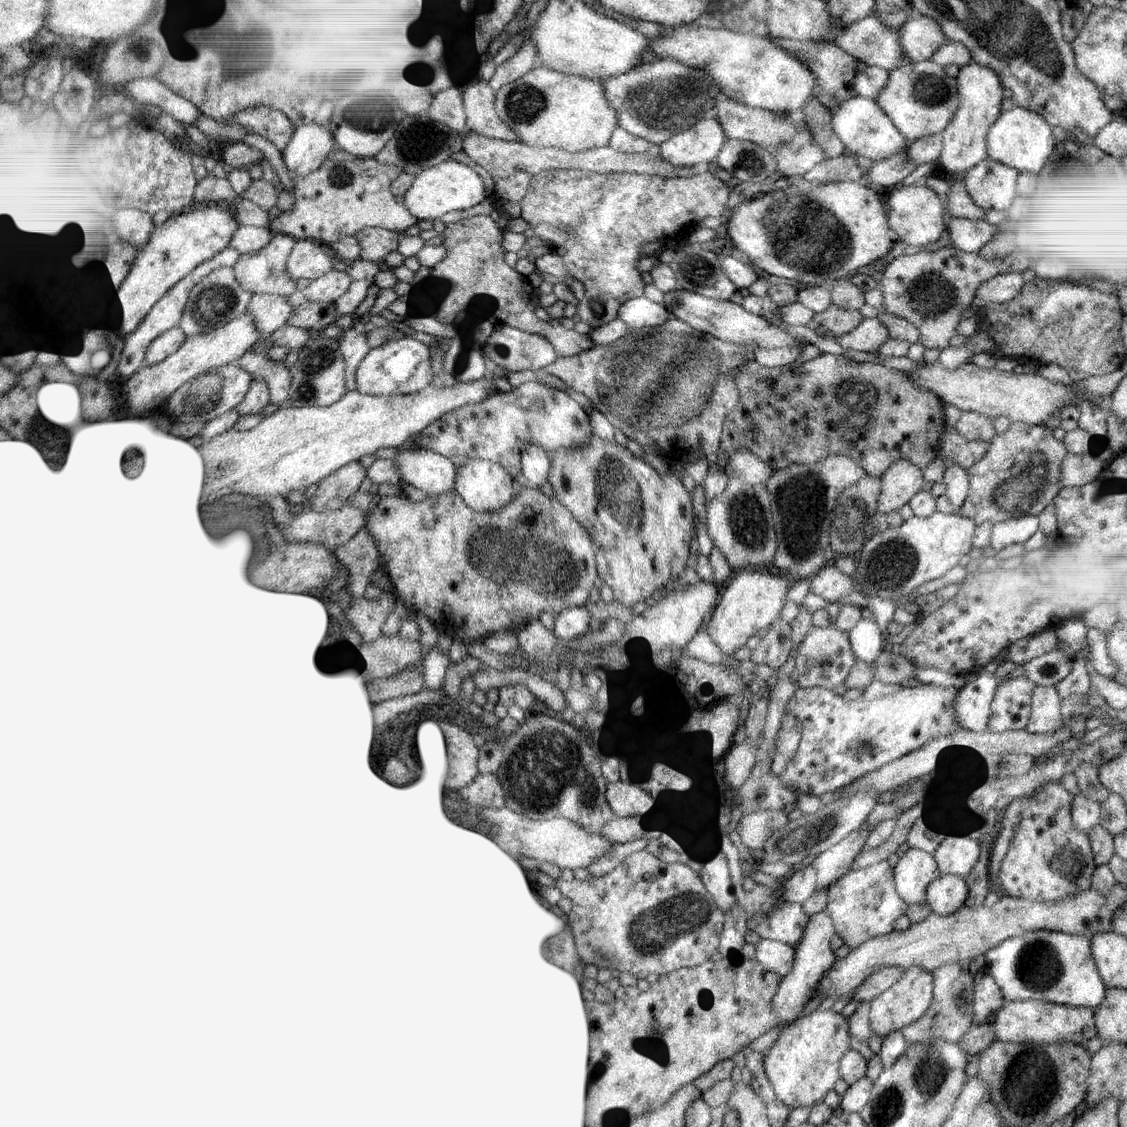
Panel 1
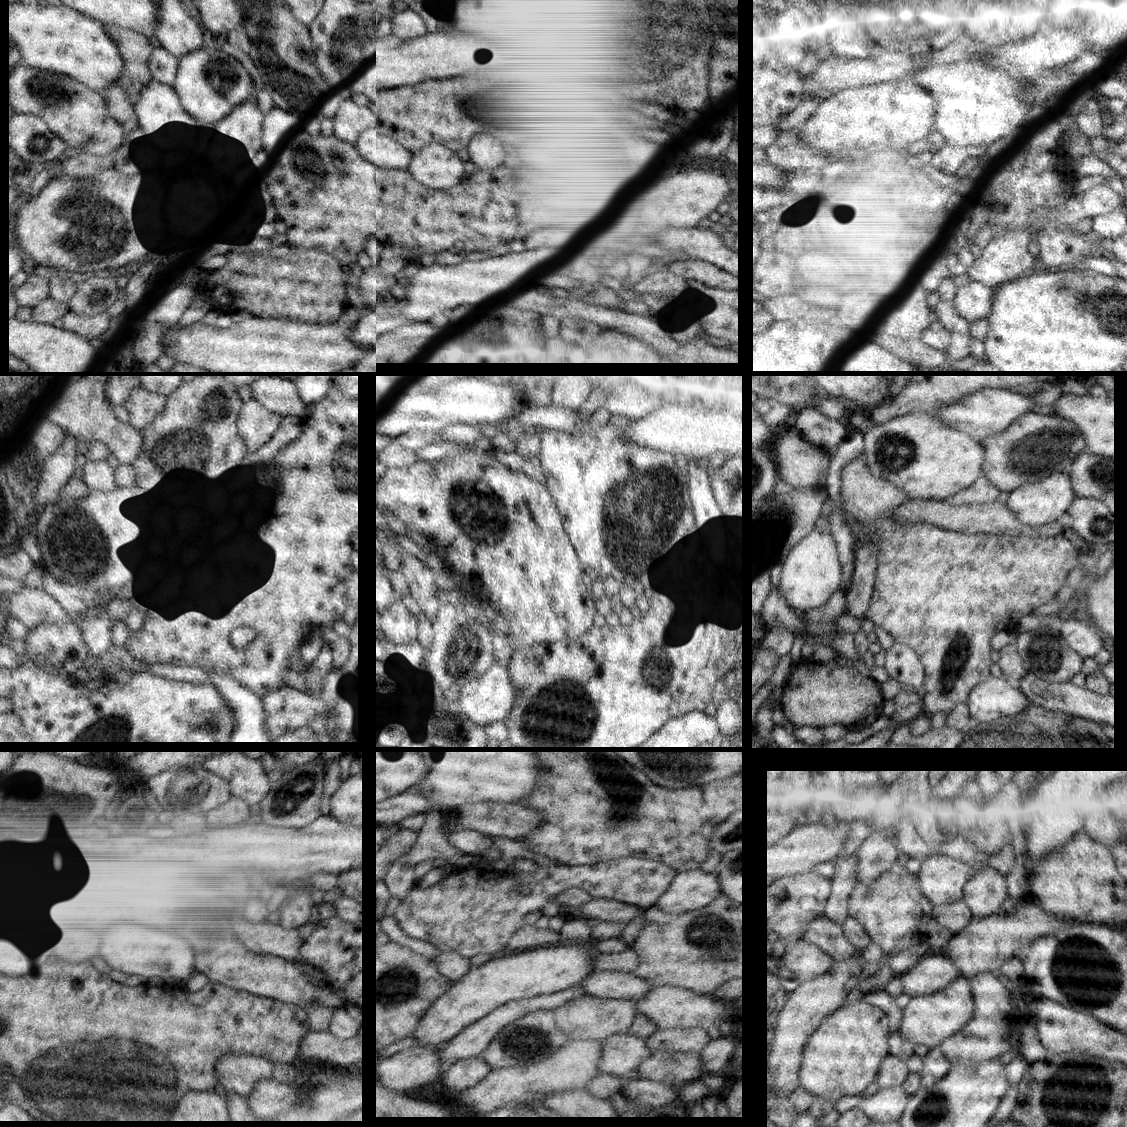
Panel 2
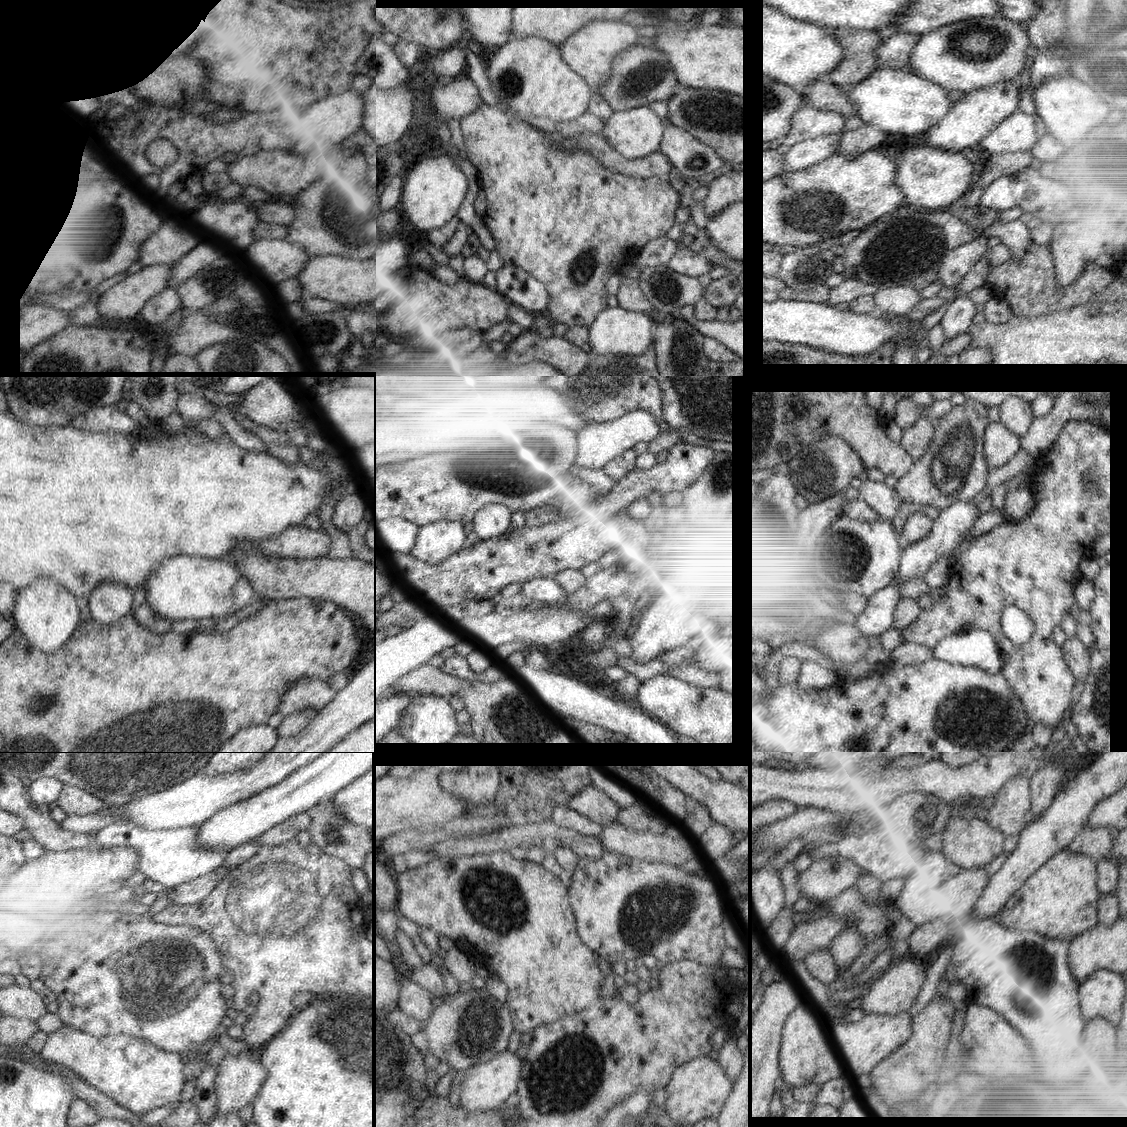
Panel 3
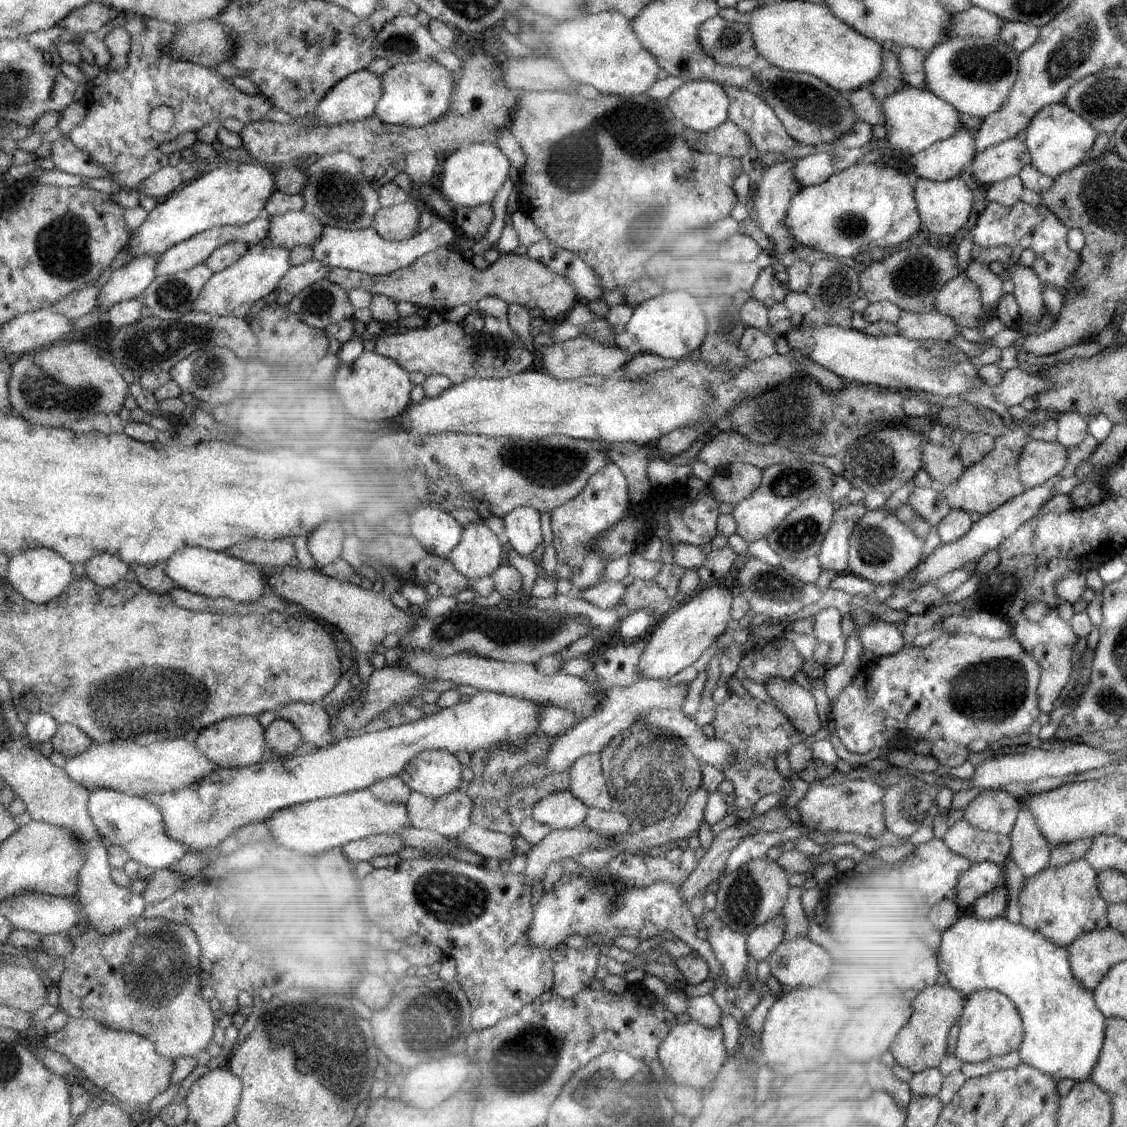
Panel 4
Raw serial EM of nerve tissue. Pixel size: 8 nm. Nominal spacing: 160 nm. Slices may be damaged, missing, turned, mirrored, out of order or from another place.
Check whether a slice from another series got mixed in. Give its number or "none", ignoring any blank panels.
none

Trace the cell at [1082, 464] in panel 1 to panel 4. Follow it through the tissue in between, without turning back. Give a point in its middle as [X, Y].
[1040, 461]

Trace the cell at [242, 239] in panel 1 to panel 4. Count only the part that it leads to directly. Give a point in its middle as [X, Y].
[296, 228]

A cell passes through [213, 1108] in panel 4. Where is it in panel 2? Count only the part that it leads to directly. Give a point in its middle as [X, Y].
[975, 302]

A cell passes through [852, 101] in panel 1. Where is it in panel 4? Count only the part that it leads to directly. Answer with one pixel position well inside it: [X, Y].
[915, 119]

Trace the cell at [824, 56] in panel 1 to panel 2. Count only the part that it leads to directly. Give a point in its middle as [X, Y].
[135, 49]

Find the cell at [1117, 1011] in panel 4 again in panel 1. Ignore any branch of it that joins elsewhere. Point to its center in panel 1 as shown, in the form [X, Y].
[1118, 961]

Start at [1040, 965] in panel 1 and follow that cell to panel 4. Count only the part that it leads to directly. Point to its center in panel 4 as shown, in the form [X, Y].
[1062, 1025]

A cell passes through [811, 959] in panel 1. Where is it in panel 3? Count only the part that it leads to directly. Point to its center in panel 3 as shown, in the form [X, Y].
[741, 1123]

